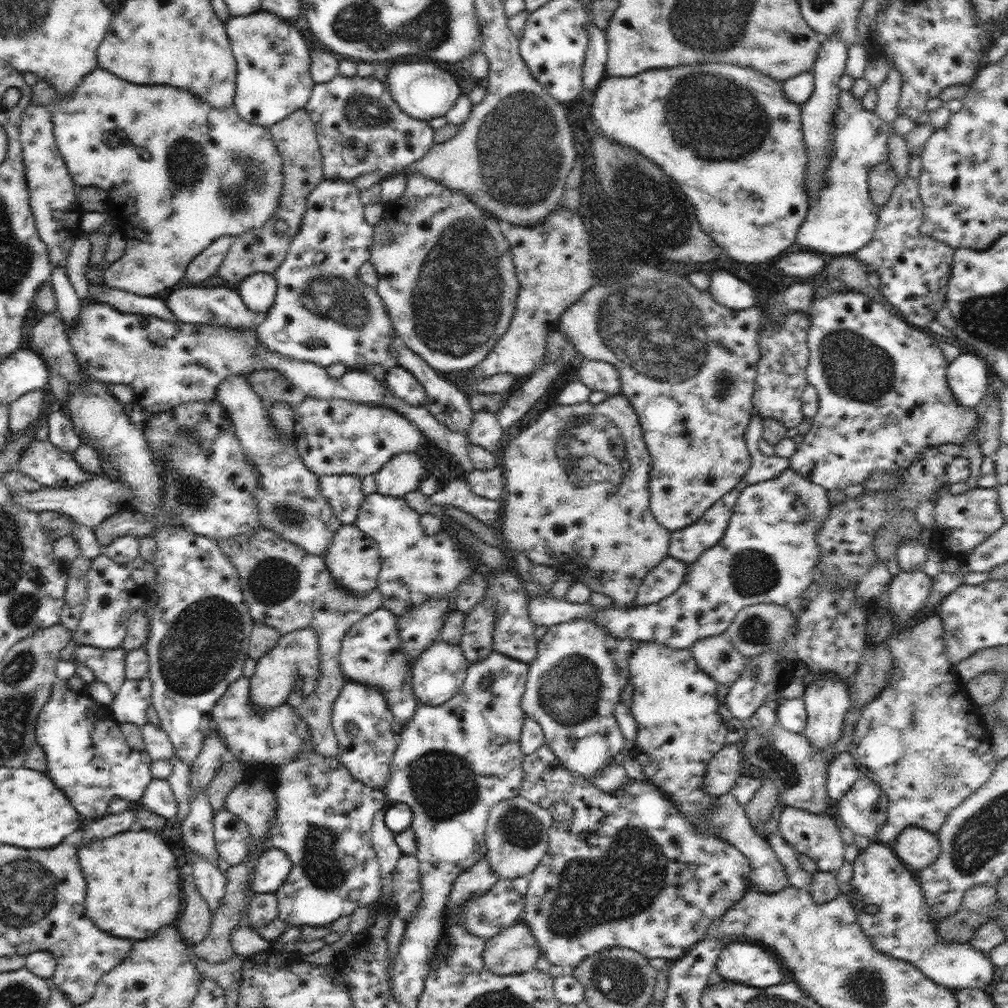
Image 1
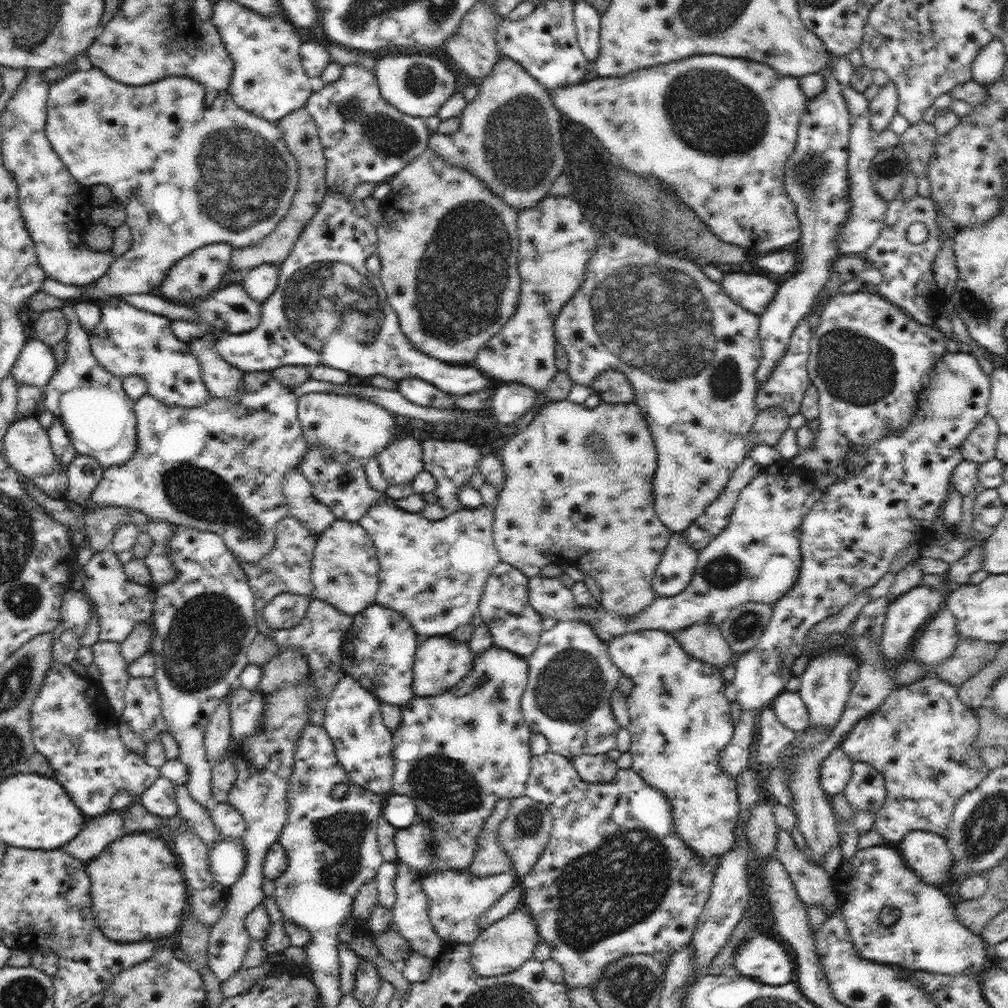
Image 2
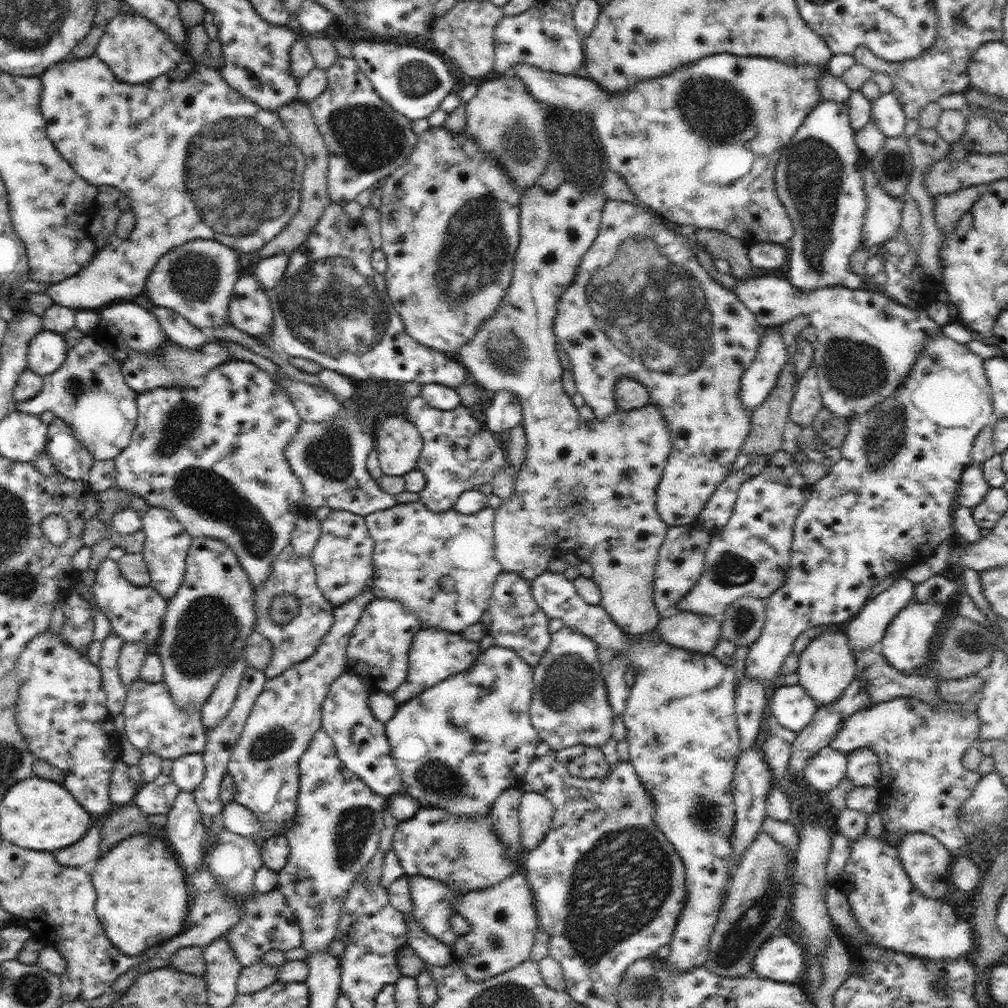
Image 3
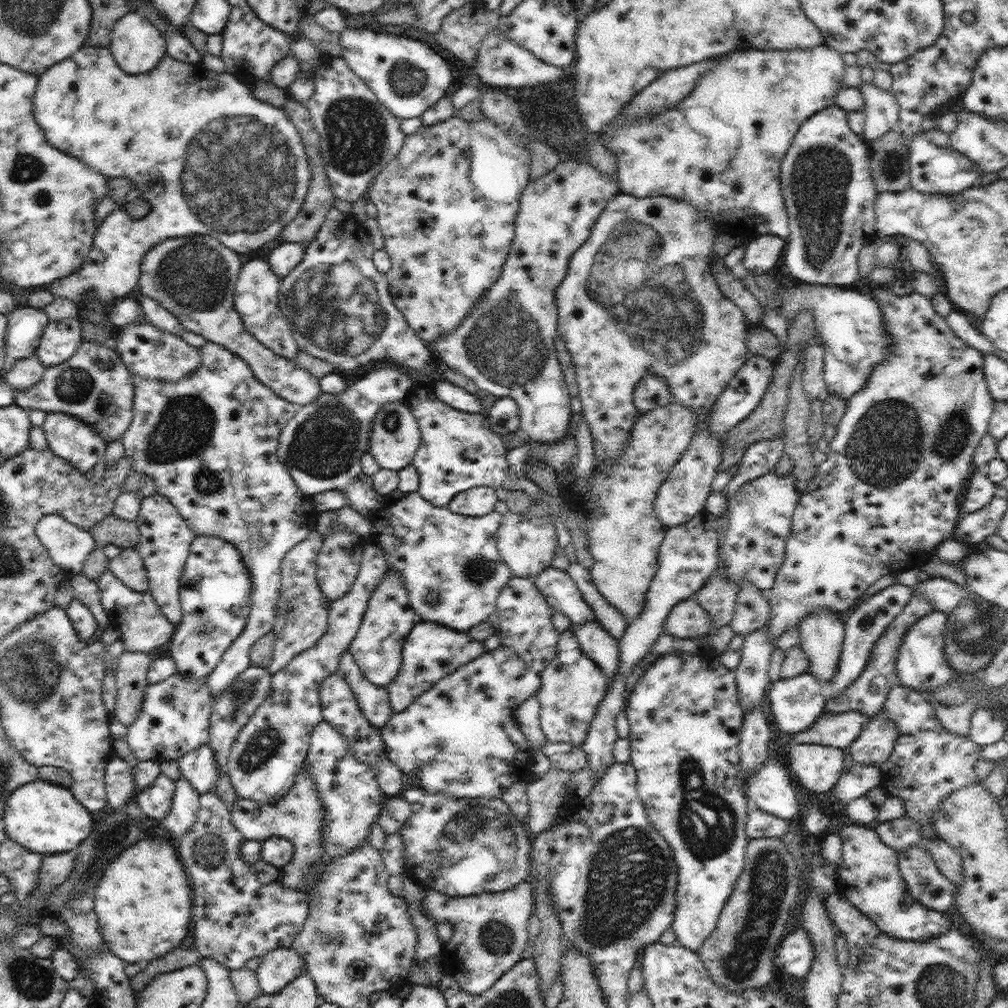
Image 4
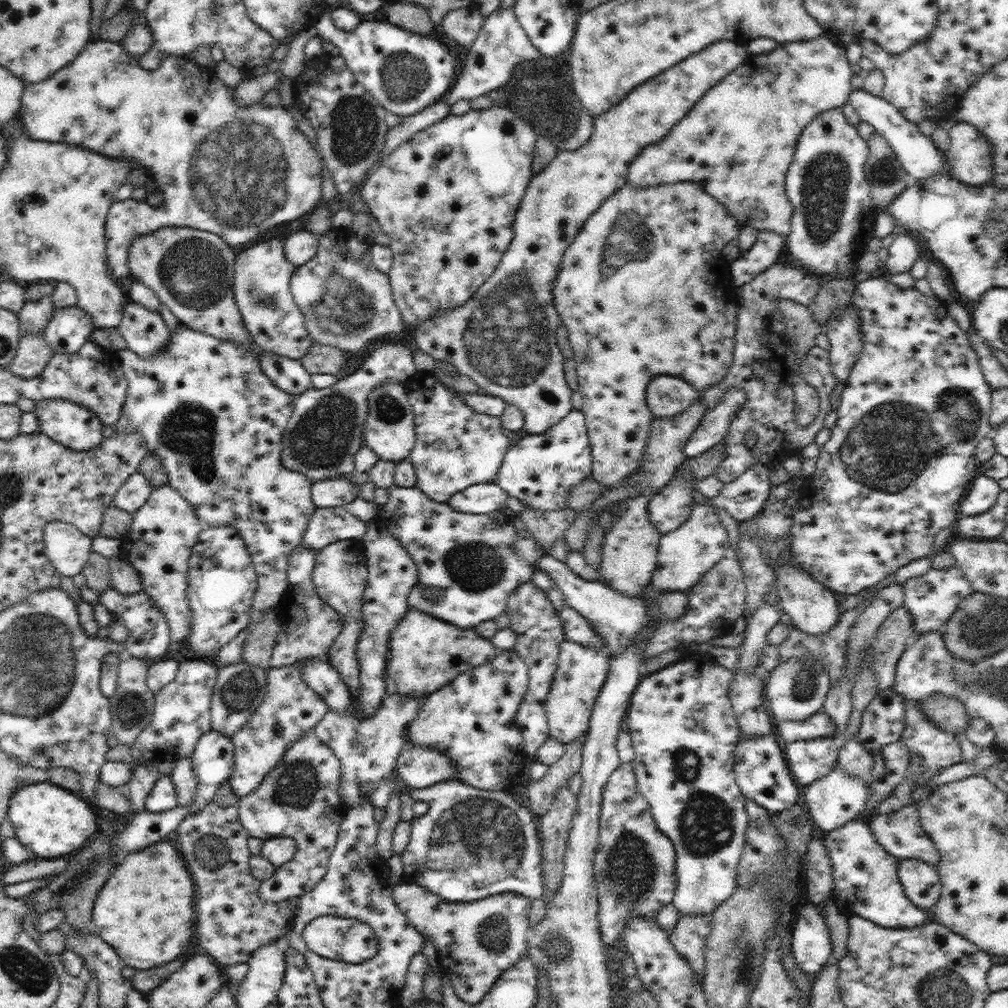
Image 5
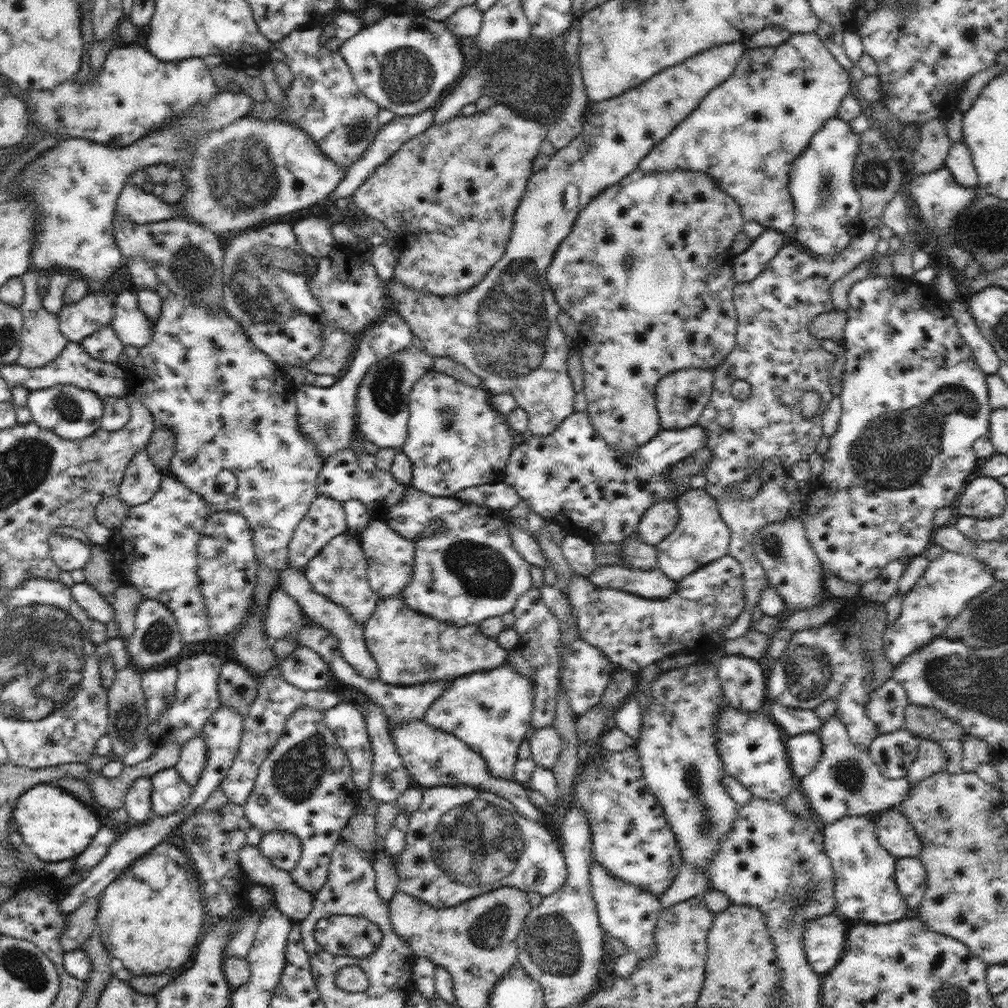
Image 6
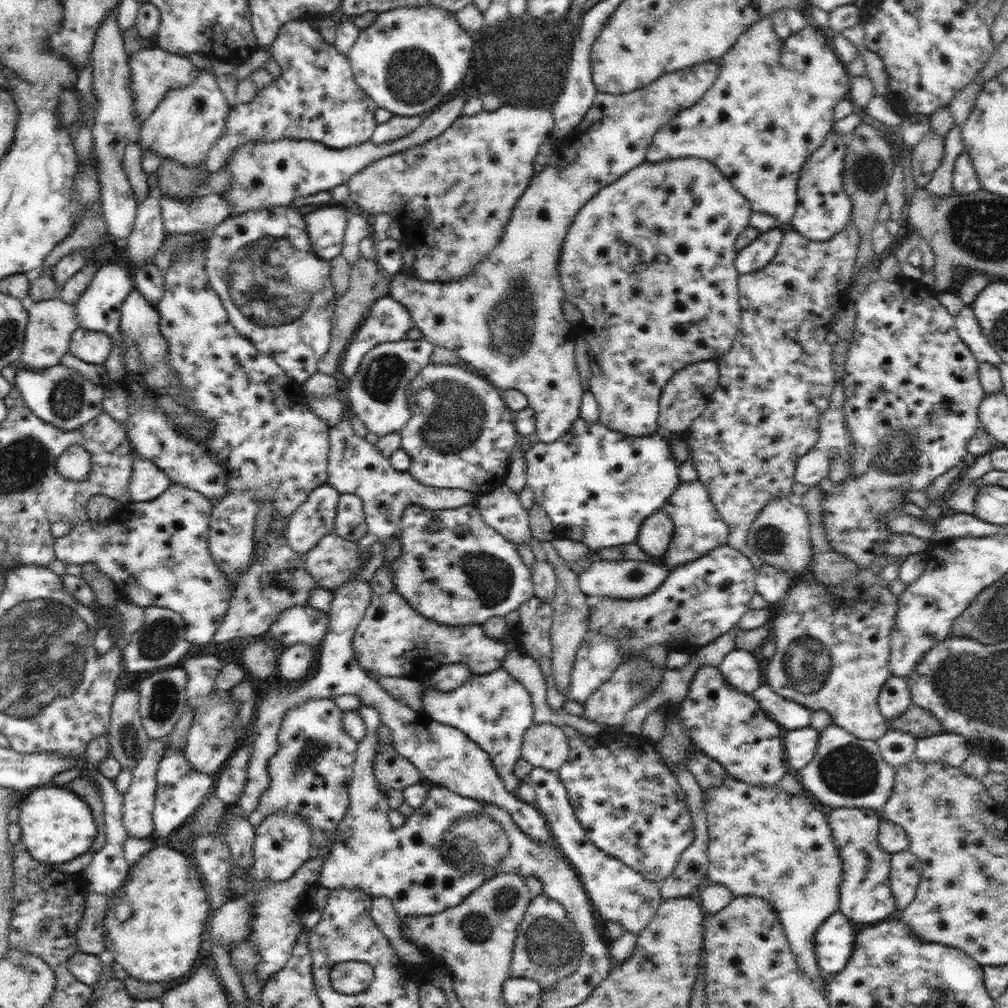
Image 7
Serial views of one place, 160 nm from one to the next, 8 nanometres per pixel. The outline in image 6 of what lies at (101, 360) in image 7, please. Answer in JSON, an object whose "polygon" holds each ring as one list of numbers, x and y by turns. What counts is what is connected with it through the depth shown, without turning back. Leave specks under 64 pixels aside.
{"polygon":[[111,324,100,327,78,343,90,356,109,363,116,363,123,352,123,344]]}

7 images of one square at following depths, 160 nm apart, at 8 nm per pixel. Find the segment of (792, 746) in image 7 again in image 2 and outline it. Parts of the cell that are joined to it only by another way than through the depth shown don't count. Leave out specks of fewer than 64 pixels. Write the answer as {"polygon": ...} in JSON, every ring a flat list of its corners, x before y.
{"polygon":[[840,747,830,752,820,767,820,780,825,792,832,796,843,794,852,776,853,763]]}

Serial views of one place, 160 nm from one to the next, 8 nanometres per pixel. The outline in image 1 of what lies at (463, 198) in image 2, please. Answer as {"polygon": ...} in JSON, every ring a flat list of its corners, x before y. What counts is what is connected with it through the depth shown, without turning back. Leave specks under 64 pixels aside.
{"polygon":[[419,172,406,174,406,190,393,202,383,202,383,217,374,227,374,247,371,250,371,263,374,265,378,282,374,295,379,295,392,321,397,340,421,356,432,368,444,376,459,375,468,372,473,366,482,362,494,348,498,339,506,332,512,320,518,293,519,282,515,273,510,245,503,235,505,225,491,214,476,206,463,192,450,190,439,182,426,178]]}

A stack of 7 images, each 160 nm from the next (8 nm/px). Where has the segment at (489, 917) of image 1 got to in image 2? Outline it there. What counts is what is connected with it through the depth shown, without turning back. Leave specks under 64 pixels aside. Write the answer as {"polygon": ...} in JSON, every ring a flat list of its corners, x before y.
{"polygon":[[469,867,458,870,445,870,444,872,438,872,436,874,427,875,422,881,422,888,429,900,429,917,430,917,430,922,432,922,434,931,445,942,460,943,460,944,474,943,474,941,476,941,476,937,480,936,480,924,478,924,478,921,480,921,479,916,481,916,481,914,485,914,485,912,487,910,490,910,490,908,492,908,494,905,499,904,499,900,502,898,502,896,504,896,504,894,506,894,512,887,514,887,518,880,519,879,515,875,514,871,501,872,490,876,474,876,469,871]]}

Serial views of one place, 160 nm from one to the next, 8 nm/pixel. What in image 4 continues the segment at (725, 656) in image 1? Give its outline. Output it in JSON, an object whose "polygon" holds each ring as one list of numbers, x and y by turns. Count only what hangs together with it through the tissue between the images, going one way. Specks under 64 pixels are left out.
{"polygon":[[693,597,676,604,663,625,663,633,676,638,705,638,713,622,706,609]]}

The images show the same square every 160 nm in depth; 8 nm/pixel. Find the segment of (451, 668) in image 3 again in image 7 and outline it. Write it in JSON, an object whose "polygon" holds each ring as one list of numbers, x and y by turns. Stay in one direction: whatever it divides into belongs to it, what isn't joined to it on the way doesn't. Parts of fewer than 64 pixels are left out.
{"polygon":[[388,566,379,567,369,581,371,601,353,636,353,653,358,664,374,676,427,680,441,666,463,662,474,674,486,674,503,667,509,648,501,639,486,636,481,625,446,626,414,610,392,583]]}

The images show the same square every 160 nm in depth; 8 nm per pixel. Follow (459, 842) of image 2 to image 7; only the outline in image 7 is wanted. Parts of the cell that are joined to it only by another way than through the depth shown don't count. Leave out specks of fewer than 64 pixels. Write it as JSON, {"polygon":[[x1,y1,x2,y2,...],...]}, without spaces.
{"polygon":[[504,667,486,674,472,673,472,676,462,686,451,691,436,690,429,686,424,691,421,704,423,714,438,723,458,728,464,734,467,734,467,737,482,750,485,750,489,754,494,768,502,777,505,787,510,792,517,793,523,781,514,774,514,767,517,760,521,759,521,744,525,732,534,722,534,705,531,694,516,678,510,676,510,673]]}

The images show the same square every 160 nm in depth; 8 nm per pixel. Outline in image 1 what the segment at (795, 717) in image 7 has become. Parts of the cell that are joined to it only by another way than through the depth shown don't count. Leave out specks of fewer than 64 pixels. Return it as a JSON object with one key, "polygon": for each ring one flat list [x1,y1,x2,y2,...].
{"polygon":[[931,613,931,615,924,615,921,620,906,627,904,630,898,630,888,634,885,642,882,642,882,644,887,647,893,658,891,677,885,682,882,692,861,710,861,716,857,720,853,743,850,746,849,753,852,755,854,764,859,769,860,774,873,780,886,793,889,802,887,821,886,824,883,824,881,830,878,831,878,841,895,842,896,836,906,827,911,827,912,825,925,828,936,834,945,823,949,812,953,811,963,800,972,796,992,776,994,769,999,763,990,742,990,734,988,734,985,728,986,724,982,720,980,707,968,698,966,690,954,674,954,665,950,662,949,656,945,651,944,633,942,619,938,615]]}

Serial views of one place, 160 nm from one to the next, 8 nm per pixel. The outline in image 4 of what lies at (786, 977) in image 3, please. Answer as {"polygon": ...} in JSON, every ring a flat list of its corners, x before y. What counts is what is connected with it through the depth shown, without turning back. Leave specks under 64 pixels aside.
{"polygon":[[804,926,786,934,774,960,776,974,790,974,804,979,814,962,814,947]]}

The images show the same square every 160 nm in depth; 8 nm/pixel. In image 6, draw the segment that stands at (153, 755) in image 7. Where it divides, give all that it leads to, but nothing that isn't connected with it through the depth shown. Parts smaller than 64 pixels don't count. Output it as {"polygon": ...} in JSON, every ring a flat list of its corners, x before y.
{"polygon":[[142,775,127,789,124,807,131,824,142,824,153,816,151,792,153,784,150,775]]}

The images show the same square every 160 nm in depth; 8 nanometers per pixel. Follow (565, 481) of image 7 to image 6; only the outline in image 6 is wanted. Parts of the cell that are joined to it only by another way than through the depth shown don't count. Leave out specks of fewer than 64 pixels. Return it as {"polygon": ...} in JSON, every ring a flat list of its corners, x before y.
{"polygon":[[575,410,548,436,532,435,510,454,506,466,506,482,514,488,528,508,549,522,562,526,568,535,580,535,594,545,621,542,637,530,642,516,662,500,676,500,675,484,670,479,670,468,678,461,705,448,709,432,697,424,680,430,661,429,650,443,630,453,618,453,595,431,587,411]]}

